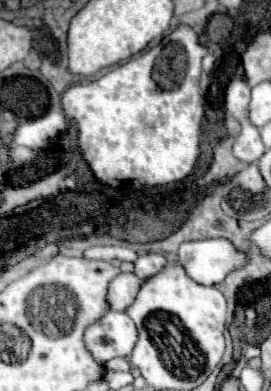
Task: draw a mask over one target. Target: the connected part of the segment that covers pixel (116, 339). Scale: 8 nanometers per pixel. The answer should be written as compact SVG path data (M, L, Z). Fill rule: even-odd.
M109 311L103 319L85 331L87 349L101 363L113 357L127 357L137 341L137 329L127 313Z

